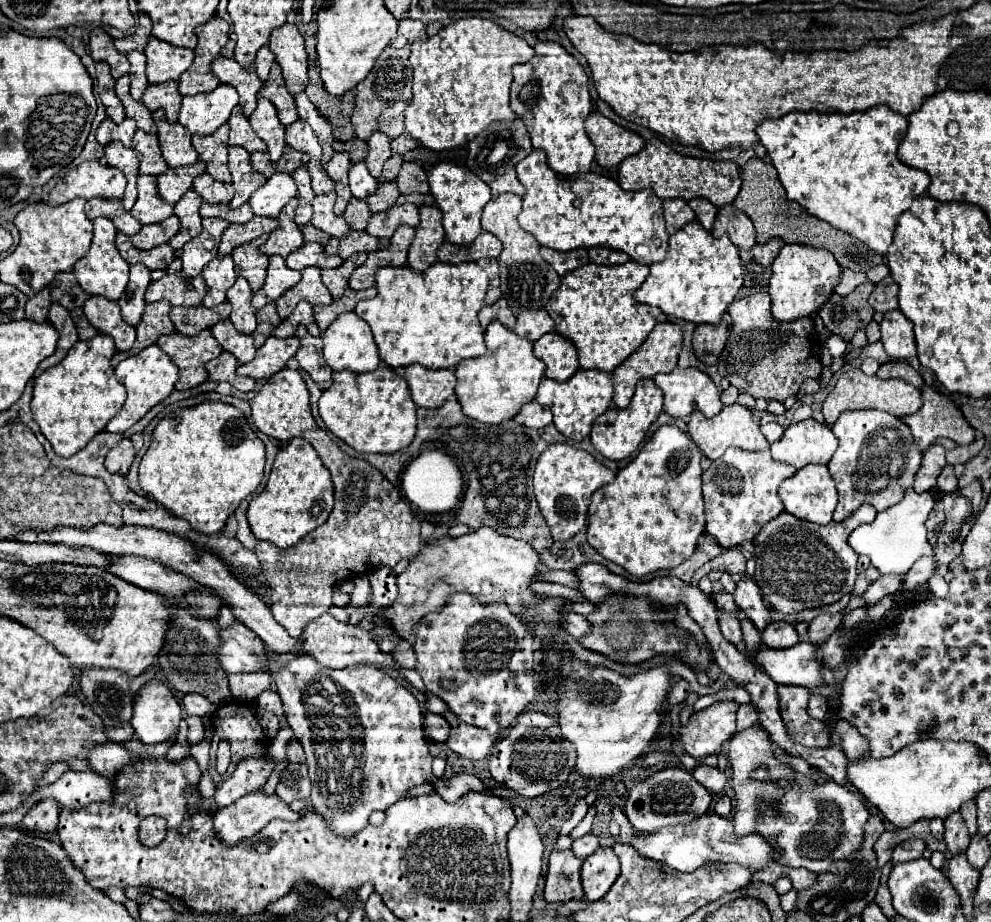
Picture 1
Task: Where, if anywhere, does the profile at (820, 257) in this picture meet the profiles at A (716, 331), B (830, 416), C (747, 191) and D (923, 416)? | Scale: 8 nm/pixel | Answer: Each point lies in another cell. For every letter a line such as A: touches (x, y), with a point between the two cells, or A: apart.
A: apart
B: apart
C: touches (807, 245)
D: apart

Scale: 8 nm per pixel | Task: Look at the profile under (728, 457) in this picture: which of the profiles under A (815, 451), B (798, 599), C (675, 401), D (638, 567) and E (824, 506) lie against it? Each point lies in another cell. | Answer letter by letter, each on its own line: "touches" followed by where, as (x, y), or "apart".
A: touches (780, 461)
B: touches (765, 524)
C: apart
D: touches (703, 502)
E: touches (778, 489)

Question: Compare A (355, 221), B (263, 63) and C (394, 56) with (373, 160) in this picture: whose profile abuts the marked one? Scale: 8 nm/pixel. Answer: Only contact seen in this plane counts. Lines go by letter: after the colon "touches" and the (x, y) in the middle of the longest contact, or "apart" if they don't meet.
A: apart
B: apart
C: touches (382, 132)

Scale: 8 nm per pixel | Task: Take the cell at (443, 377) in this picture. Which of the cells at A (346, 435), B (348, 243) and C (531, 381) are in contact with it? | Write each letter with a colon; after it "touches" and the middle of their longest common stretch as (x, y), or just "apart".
A: touches (408, 388)
B: apart
C: touches (455, 382)

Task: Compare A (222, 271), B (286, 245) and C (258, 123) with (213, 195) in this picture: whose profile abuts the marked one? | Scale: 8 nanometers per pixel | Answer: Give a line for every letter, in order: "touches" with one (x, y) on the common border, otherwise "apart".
A: apart
B: apart
C: apart

